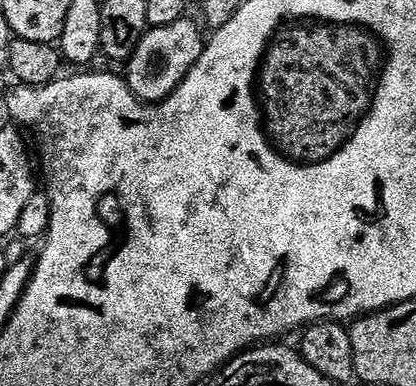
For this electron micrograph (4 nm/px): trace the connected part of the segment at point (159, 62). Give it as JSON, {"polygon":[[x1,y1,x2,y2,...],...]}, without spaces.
{"polygon":[[182,19,167,27,149,27,133,46,123,76,129,84,129,90,141,101,166,101,179,87,179,83,183,83,191,67,195,67,199,55,203,55,206,38,201,37,202,26,189,20]]}

